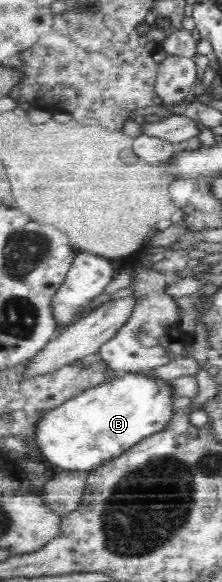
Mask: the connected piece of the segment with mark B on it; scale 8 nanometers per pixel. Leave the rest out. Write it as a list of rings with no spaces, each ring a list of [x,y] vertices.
[[[141,371],[138,373],[124,373],[116,378],[111,378],[108,382],[100,384],[98,387],[86,390],[77,396],[74,396],[70,401],[62,404],[62,407],[56,408],[56,410],[51,411],[48,415],[42,418],[41,422],[38,424],[38,436],[37,443],[38,448],[40,448],[42,454],[52,463],[52,465],[57,466],[59,471],[73,472],[76,470],[91,471],[98,466],[105,464],[110,460],[114,460],[117,456],[120,456],[123,452],[126,452],[130,447],[137,445],[142,439],[152,436],[154,433],[162,432],[170,424],[170,420],[173,419],[174,413],[176,413],[176,398],[174,394],[178,394],[174,382],[171,380],[166,380],[162,376],[154,376],[153,373],[148,371]]]

